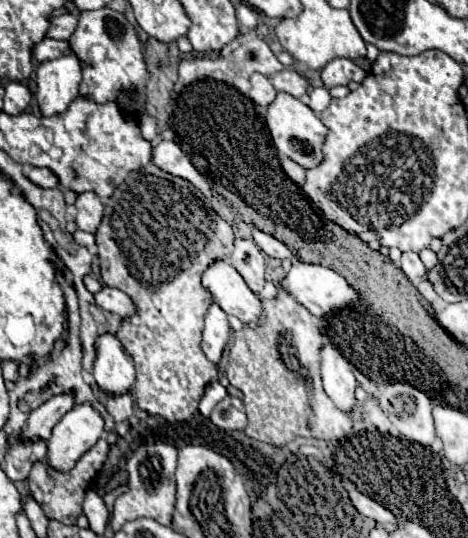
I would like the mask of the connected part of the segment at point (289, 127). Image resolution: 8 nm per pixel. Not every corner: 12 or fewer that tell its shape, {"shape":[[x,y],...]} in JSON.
{"shape":[[278,92],[266,124],[282,156],[306,170],[324,160],[328,128]]}

